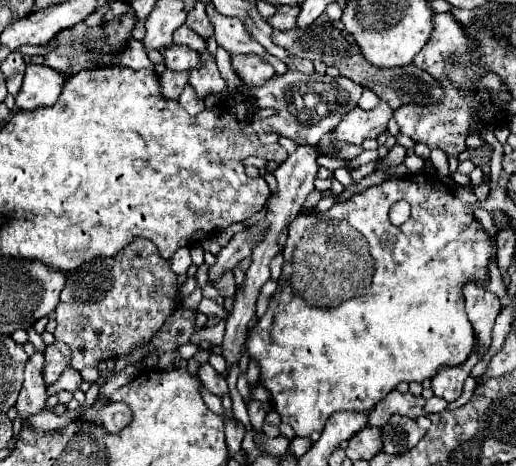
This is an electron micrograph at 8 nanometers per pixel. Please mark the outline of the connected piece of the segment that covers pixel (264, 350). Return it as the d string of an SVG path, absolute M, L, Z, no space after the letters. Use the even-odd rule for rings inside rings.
M419 175L419 177L403 177L403 179L397 179L397 177L389 177L387 181L375 185L375 187L367 187L363 193L357 193L353 195L349 201L345 203L337 203L333 205L329 211L325 213L319 213L319 215L313 215L313 213L307 213L307 215L299 215L297 219L293 219L289 223L289 237L287 239L301 239L301 235L309 235L309 227L313 227L313 223L321 223L321 219L327 219L327 223L331 223L329 227L329 243L351 243L351 241L357 241L357 247L365 247L365 243L369 243L369 255L373 255L373 279L369 279L369 287L365 287L365 295L353 295L353 299L345 299L345 303L337 303L337 307L309 307L309 303L305 303L305 299L301 299L301 295L293 295L293 259L285 259L283 263L283 273L279 277L279 291L273 295L273 301L271 301L271 309L275 311L267 311L257 327L249 333L247 337L247 347L249 347L249 355L253 359L259 361L261 365L261 385L267 387L271 391L271 403L273 403L273 409L281 415L281 421L291 425L295 435L299 437L311 437L315 431L321 433L325 429L325 421L337 413L337 411L371 411L381 399L387 397L387 393L391 393L401 381L405 383L411 383L411 381L425 381L425 379L431 379L437 375L437 371L445 365L461 365L471 353L473 353L473 347L475 347L475 331L465 315L465 299L463 299L463 285L467 281L473 281L475 285L487 285L489 283L489 261L495 257L495 249L497 249L497 243L493 237L487 235L487 231L483 229L483 225L471 217L469 213L469 207L467 203L463 203L453 191L449 191L449 187L441 181L441 179L429 179L433 175ZM397 201L409 201L411 205L411 217L407 223L403 225L393 225L389 221L389 209L393 203Z

